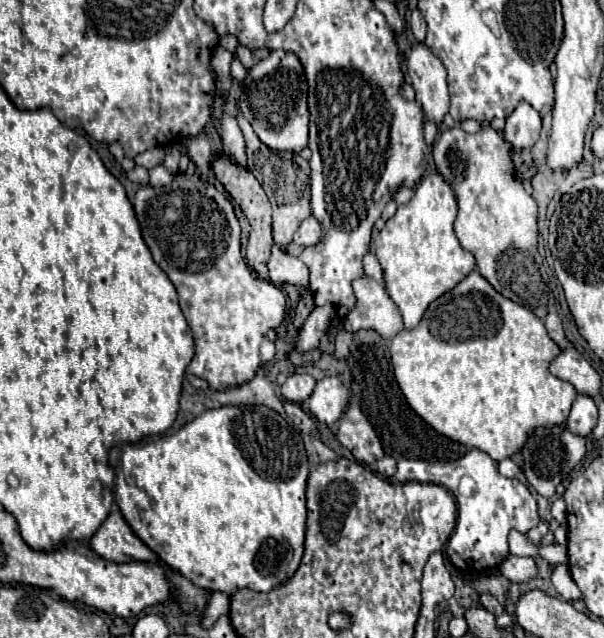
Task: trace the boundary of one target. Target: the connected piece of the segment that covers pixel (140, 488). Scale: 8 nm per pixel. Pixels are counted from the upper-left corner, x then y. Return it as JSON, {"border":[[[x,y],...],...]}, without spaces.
{"border":[[[263,405],[211,409],[177,433],[165,435],[155,443],[115,447],[109,461],[117,475],[115,501],[135,535],[153,549],[163,563],[195,585],[227,595],[243,587],[271,591],[287,583],[297,571],[305,541],[305,487],[309,463],[301,435],[295,435],[293,427],[277,411]]]}

